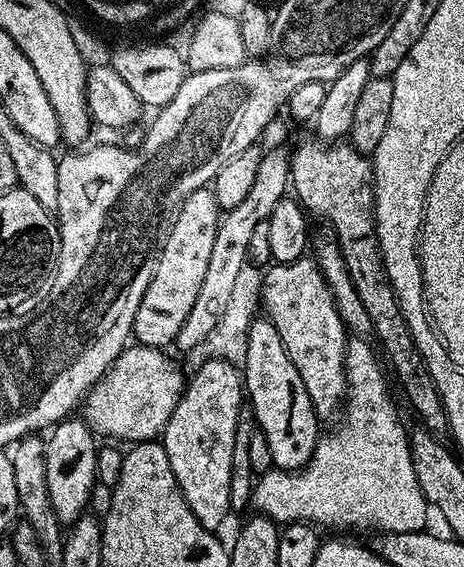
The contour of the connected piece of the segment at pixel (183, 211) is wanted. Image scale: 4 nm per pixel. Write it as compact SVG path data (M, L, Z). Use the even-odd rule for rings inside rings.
M211 187L194 190L190 198L181 200L150 278L150 286L146 286L146 294L142 294L138 314L132 323L132 336L139 343L163 349L168 346L164 344L171 345L175 341L186 318L190 318L190 309L198 298L198 290L202 290L202 278L206 278L206 269L210 267L210 250L214 250L214 234L220 225L221 215L222 210Z

